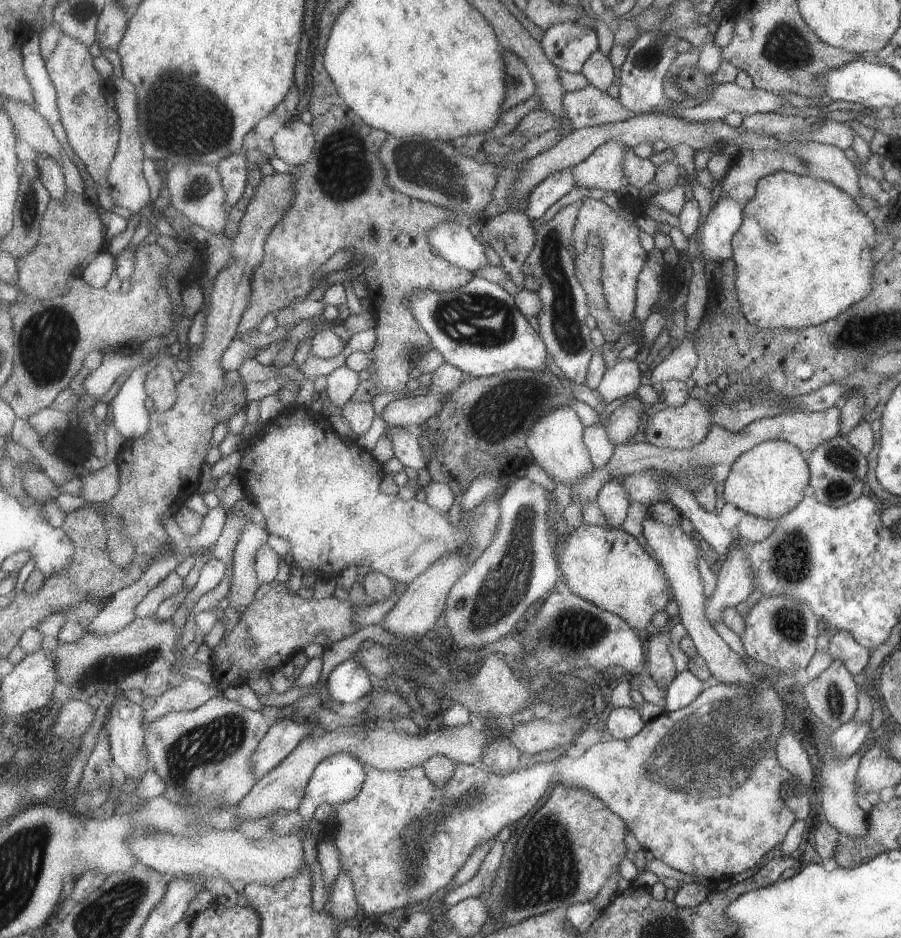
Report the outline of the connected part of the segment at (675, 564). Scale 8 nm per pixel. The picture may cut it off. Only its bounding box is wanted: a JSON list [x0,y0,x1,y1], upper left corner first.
[641,518,754,683]

